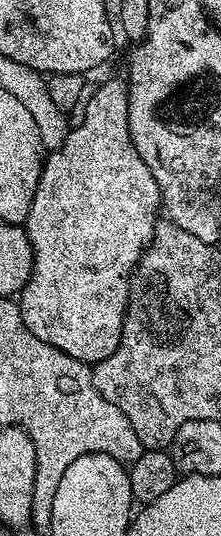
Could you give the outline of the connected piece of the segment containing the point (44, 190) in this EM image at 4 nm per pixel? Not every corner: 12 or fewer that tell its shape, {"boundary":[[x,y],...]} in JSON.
{"boundary":[[108,76],[46,154],[17,301],[37,339],[113,355],[161,217]]}

